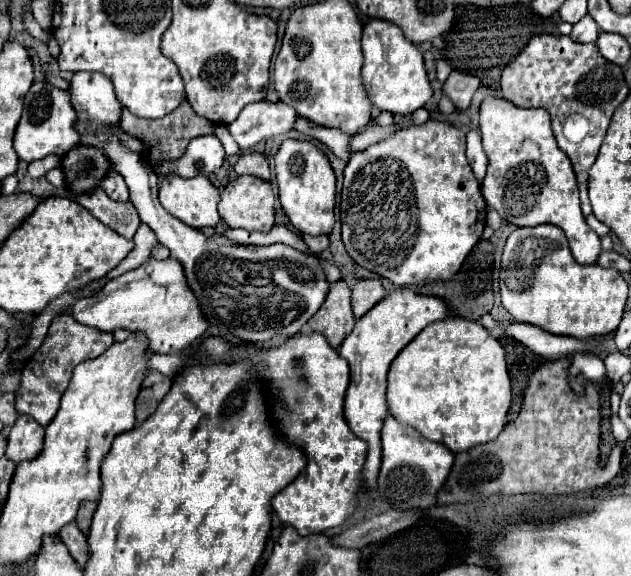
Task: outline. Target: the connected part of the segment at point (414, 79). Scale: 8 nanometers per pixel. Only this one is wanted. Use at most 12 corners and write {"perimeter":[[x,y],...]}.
{"perimeter":[[392,22],[362,32],[362,84],[380,110],[432,98],[422,52]]}

